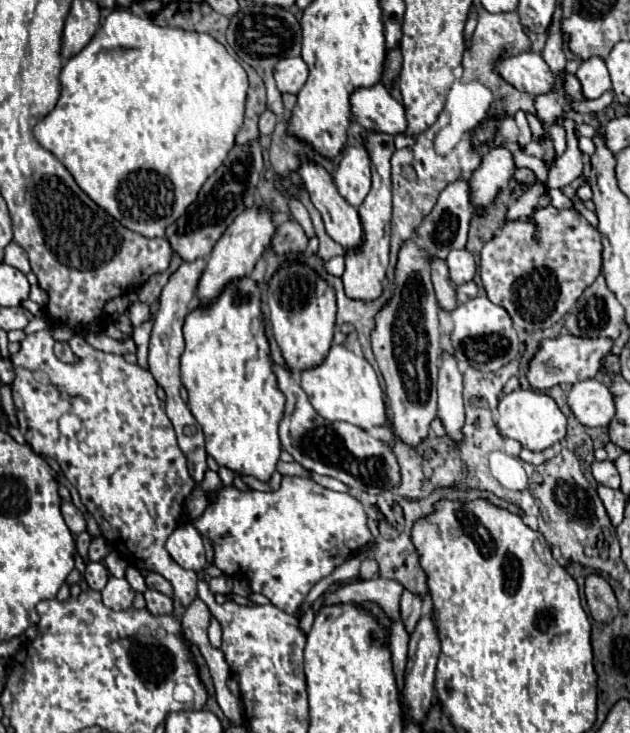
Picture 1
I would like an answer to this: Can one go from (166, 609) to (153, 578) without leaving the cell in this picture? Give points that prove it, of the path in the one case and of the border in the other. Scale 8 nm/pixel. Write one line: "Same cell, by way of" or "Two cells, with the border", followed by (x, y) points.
Two cells, with the border (147, 589), (159, 591), (160, 593), (163, 593), (164, 595), (173, 598)

